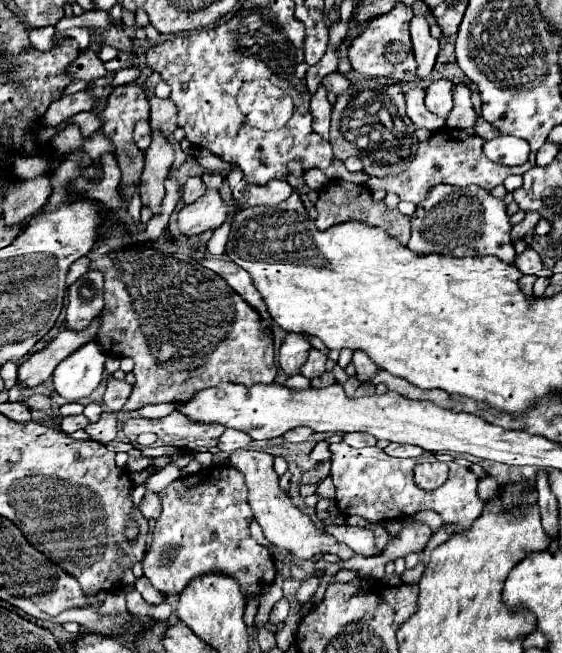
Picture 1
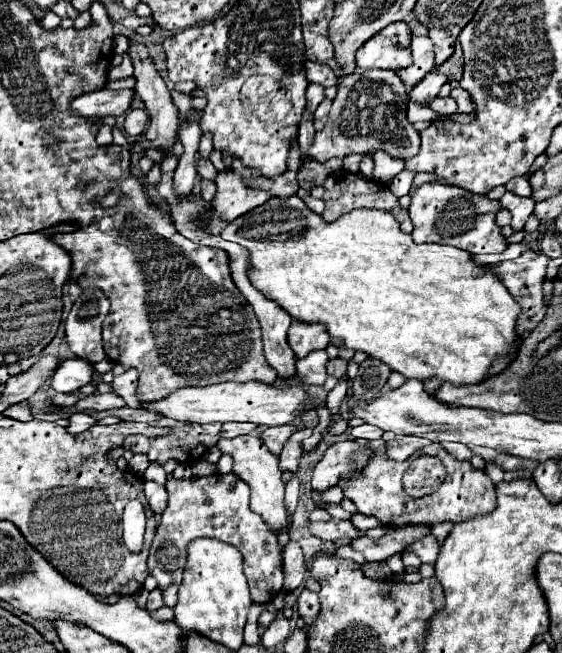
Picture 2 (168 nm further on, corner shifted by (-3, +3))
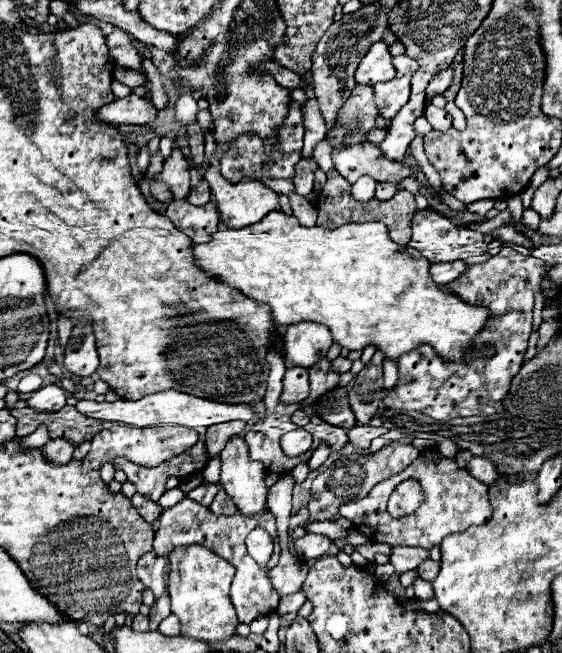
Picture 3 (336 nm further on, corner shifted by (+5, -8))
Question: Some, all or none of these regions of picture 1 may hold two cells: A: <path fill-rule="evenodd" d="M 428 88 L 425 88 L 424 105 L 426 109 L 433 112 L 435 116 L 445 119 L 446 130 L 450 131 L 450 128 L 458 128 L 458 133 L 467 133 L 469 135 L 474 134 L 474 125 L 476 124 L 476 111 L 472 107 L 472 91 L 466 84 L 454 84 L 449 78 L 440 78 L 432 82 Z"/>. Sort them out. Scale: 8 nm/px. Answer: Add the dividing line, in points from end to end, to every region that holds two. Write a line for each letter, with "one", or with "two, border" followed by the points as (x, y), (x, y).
A: two, border (453, 86), (451, 88), (453, 103), (445, 118)

